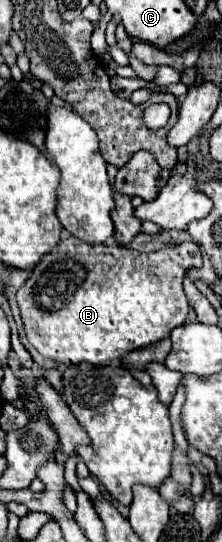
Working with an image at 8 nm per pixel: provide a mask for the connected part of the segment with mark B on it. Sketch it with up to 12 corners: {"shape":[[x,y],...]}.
{"shape":[[77,237],[17,291],[25,335],[109,365],[187,323],[193,243]]}

